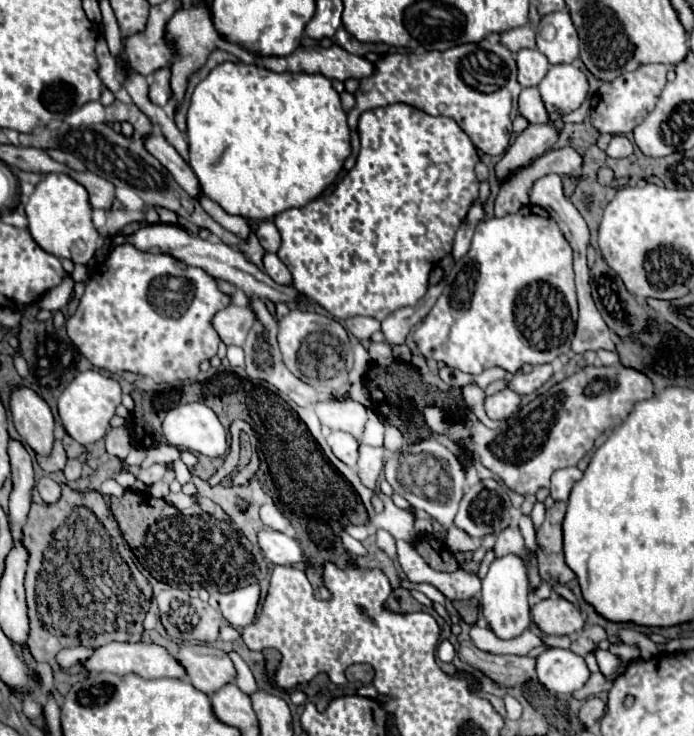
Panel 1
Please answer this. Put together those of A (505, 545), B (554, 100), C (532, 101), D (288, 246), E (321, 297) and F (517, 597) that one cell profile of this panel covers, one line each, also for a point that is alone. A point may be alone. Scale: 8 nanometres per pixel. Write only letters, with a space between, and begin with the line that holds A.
A
B
C
D E
F

